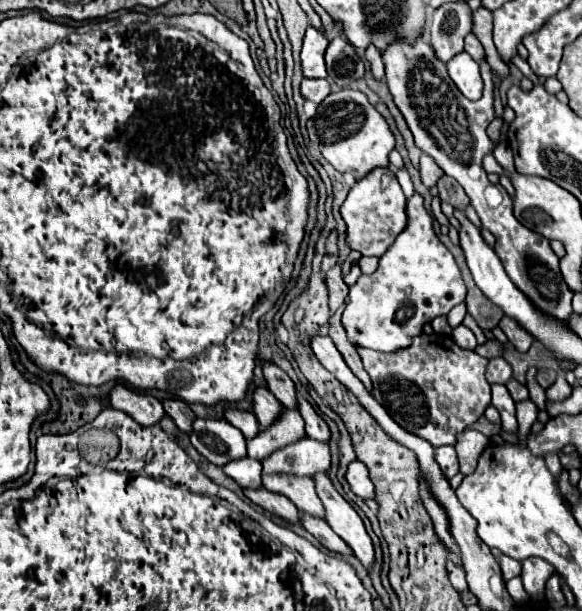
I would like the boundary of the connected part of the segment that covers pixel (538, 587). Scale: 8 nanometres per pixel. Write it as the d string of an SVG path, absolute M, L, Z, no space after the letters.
M529 557L523 563L523 571L521 571L521 579L523 579L523 587L527 591L527 595L543 595L545 591L545 583L547 579L555 573L555 569L543 561L541 557Z

